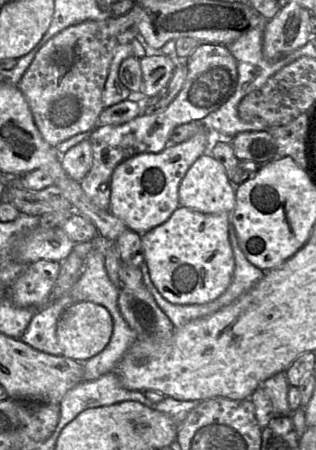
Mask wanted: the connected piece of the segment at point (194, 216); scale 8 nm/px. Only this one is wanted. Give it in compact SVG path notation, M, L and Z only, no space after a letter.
M178 206L162 224L142 235L144 261L155 287L170 303L205 304L218 298L234 276L235 258L230 244L231 213L202 213Z

